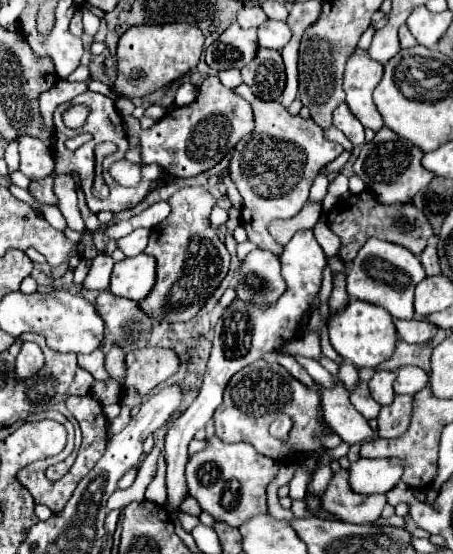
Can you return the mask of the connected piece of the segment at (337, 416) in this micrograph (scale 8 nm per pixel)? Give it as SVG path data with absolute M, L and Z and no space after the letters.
M335 378L333 388L321 388L321 406L325 422L347 444L359 444L373 436L367 420L349 404L349 390Z

